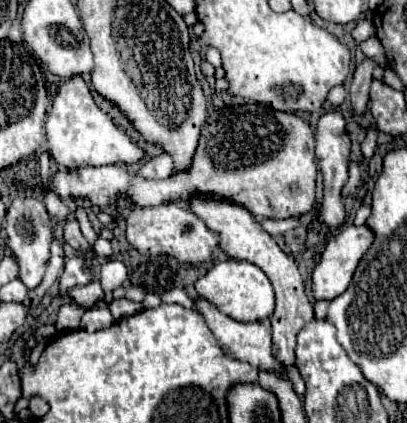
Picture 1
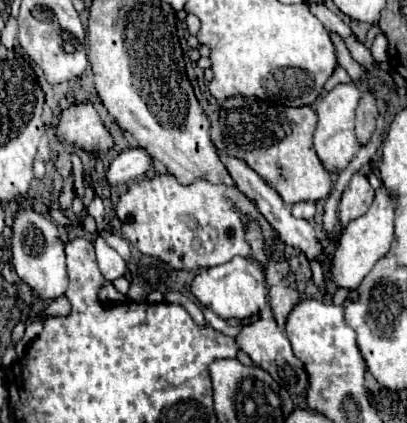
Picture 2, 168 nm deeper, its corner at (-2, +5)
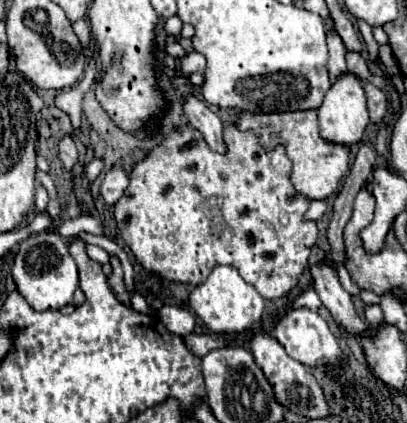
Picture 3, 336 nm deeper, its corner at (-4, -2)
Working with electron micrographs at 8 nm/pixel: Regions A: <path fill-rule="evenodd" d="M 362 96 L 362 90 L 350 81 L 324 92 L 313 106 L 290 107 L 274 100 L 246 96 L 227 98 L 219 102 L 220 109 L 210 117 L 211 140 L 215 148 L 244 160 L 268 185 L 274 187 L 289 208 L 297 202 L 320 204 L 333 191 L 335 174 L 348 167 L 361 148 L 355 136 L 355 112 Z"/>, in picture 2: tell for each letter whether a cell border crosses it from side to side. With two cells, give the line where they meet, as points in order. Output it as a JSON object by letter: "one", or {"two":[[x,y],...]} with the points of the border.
{"A":{"two":[[312,106],[316,114],[312,144],[319,160],[334,175]]}}

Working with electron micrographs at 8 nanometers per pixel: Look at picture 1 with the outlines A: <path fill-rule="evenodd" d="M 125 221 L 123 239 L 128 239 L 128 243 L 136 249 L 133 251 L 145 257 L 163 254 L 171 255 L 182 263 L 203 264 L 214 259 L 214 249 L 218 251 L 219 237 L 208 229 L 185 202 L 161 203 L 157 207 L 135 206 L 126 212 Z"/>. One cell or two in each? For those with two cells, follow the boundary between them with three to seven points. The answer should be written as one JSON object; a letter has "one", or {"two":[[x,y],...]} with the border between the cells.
{"A":"one"}

